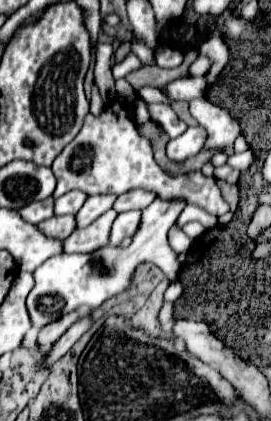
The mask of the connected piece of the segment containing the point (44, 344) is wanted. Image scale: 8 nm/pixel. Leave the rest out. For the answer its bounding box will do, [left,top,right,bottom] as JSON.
[37,313,79,351]

